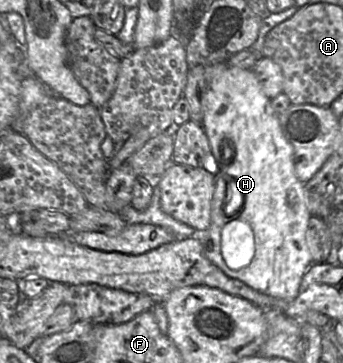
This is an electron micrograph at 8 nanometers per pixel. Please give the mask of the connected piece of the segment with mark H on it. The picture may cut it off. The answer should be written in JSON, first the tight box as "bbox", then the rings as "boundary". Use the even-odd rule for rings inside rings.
{"bbox":[198,65,313,301],"boundary":[[[227,65],[224,70],[222,70],[208,83],[207,88],[203,93],[201,104],[203,109],[201,126],[207,135],[214,159],[222,163],[218,174],[215,176],[215,189],[211,203],[210,225],[207,230],[199,233],[198,236],[203,245],[203,253],[207,259],[219,267],[229,277],[238,279],[249,287],[262,293],[286,301],[292,301],[298,295],[303,275],[313,264],[313,260],[306,243],[306,230],[308,228],[309,219],[312,215],[306,206],[304,184],[295,174],[293,146],[284,135],[279,123],[278,115],[271,107],[271,99],[263,93],[253,69],[243,69]],[[224,142],[228,142],[231,145],[231,159],[228,160],[221,158],[220,146],[224,144]]]}

